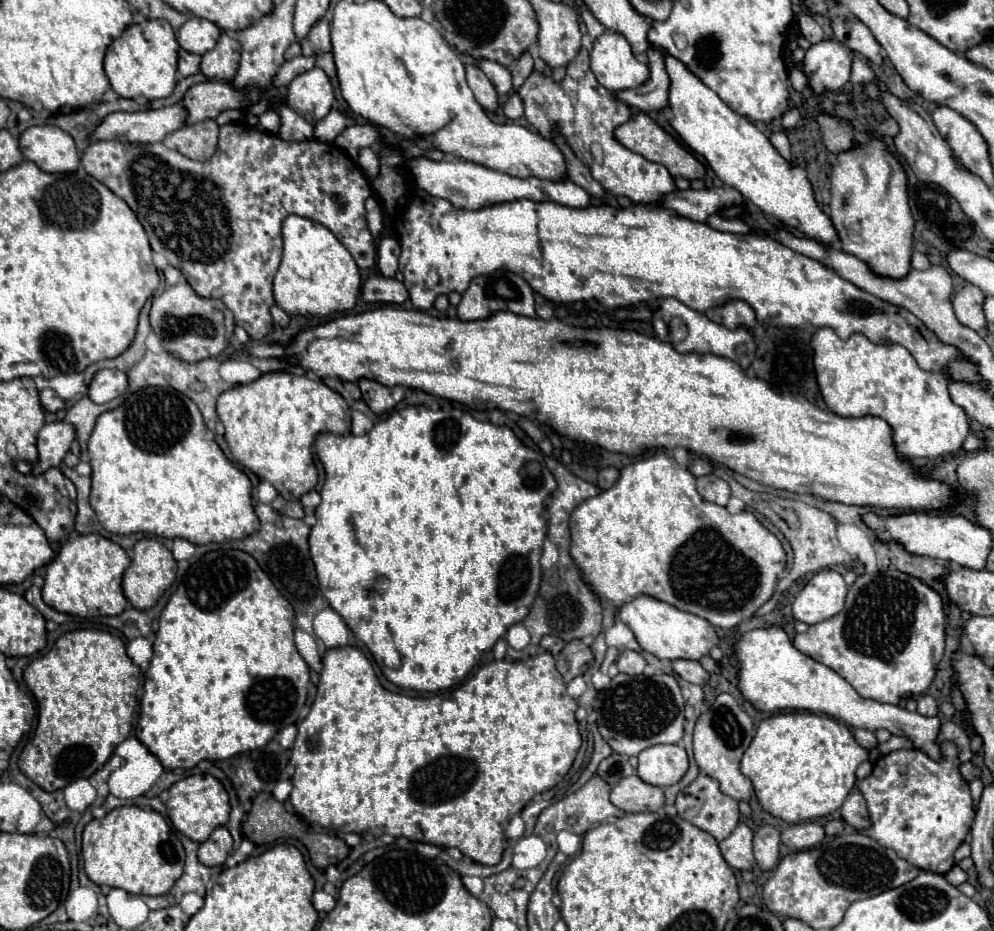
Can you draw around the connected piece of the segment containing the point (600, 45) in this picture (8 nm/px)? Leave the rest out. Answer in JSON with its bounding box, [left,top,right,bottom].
[591,31,649,91]

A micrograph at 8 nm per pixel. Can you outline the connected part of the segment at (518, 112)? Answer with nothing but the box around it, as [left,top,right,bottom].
[503,93,523,119]

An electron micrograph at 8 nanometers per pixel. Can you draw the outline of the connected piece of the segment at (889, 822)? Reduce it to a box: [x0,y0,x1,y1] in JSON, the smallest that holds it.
[857,741,975,875]

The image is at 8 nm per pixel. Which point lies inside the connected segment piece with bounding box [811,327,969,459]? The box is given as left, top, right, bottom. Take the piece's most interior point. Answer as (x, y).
(856, 378)

